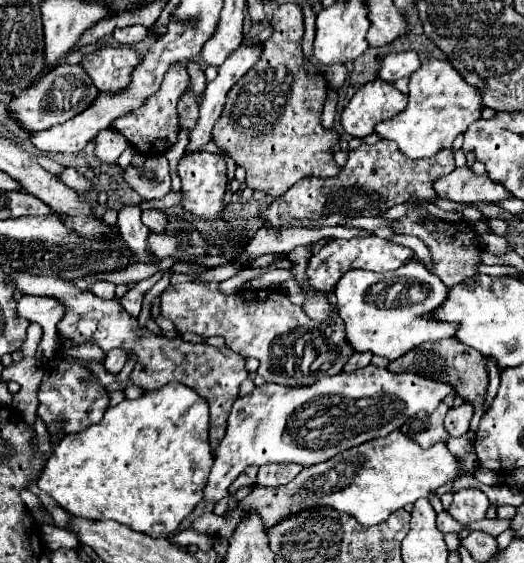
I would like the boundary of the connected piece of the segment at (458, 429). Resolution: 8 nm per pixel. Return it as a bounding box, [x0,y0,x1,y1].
[444,403,474,437]

